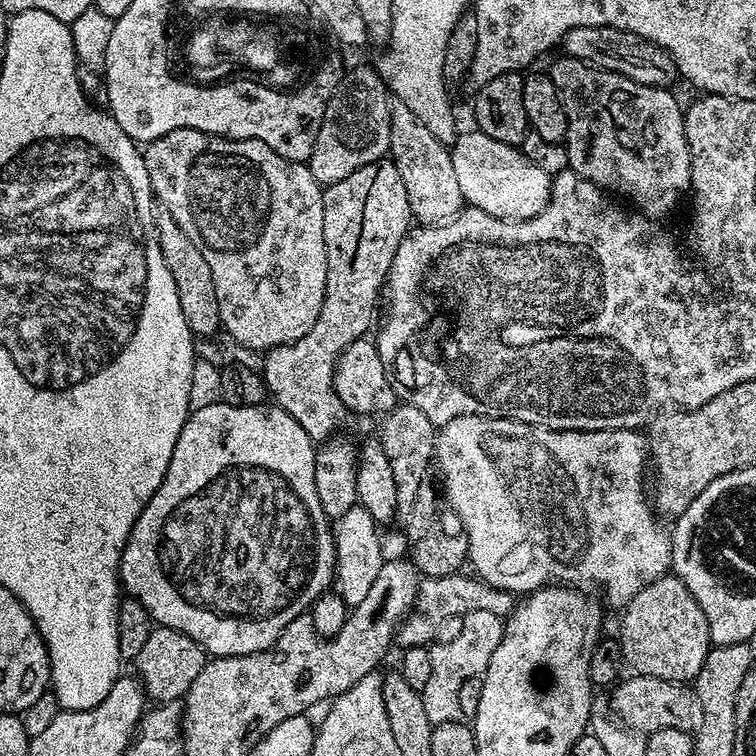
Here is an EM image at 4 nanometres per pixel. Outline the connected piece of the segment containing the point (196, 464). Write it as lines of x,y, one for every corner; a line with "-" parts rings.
219,403
214,406
202,406
189,415
188,421
178,434
178,442
174,446
174,454
170,454
170,466
166,466
166,474
162,478
162,486
154,490
154,498
146,502
138,522
134,522
134,530
122,550
120,559
120,583
129,597
147,610
153,621
161,628
173,628
198,642
204,647
209,657
245,656
255,652
265,652
276,644
276,639
294,622
294,618
305,615
311,609
330,584
336,559
334,532
330,527
328,515
322,510
318,498
318,486
314,482
316,469
317,445
290,418
286,410
278,406
268,408
267,403
254,406

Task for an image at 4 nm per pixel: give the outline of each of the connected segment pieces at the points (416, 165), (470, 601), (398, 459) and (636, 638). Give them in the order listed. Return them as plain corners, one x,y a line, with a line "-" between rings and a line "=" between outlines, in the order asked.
393,99
391,106
391,146
389,157
401,175
406,189
413,219
423,227
448,223
466,204
464,195
458,190
452,153
449,147
438,142
434,134
422,125
410,108
400,100
=
457,574
454,576
425,576
417,586
417,596
412,607
405,613
395,631
395,643
401,649
423,648
431,645
438,634
438,625
445,618
458,618
470,610
490,610
490,614
498,614
507,618
516,607
518,600
515,595
501,588
495,588
475,575
=
411,402
397,403
391,412
383,417
384,420
380,424
380,436
378,443
382,446
382,450
386,454
386,458
390,462
390,470
394,470
394,482
396,483
396,510
397,513
407,514
414,506
414,498
418,498
418,486
425,483
428,472
428,464
433,463
434,453
436,450
436,434
437,425
430,422
430,418
426,418
426,414
422,414
422,410
418,410
418,406
=
675,574
659,576
650,586
638,590
622,610
618,639
625,665
635,675
663,680
695,681
702,662
712,644
706,614
694,602
694,594
686,590

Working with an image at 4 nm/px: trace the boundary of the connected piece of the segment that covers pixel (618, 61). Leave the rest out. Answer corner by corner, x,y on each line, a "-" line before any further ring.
578,26
565,34
562,52
591,64
593,68
605,68
607,72
617,72
639,84
655,84
657,88
668,88
678,80
676,63
666,50
657,44
649,44
646,38
618,30
610,26

